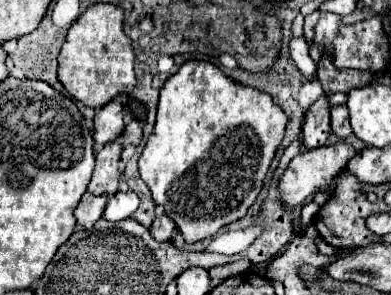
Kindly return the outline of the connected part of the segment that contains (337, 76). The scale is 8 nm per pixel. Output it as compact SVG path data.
M328 48L328 52L318 62L316 76L322 82L322 88L326 94L328 92L336 94L336 92L350 92L352 88L366 86L374 74L360 72L360 70L348 70L348 68L344 70L336 68L332 64L332 48Z

